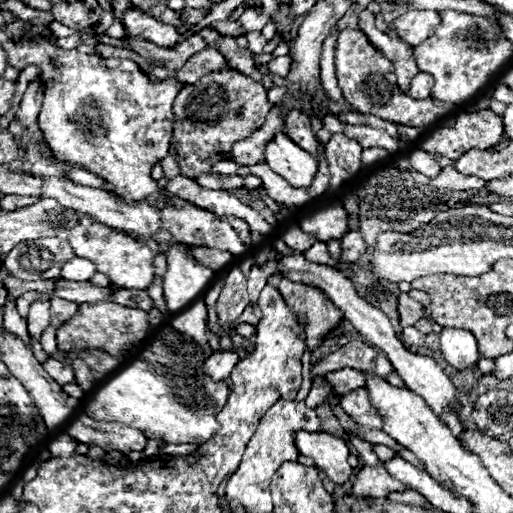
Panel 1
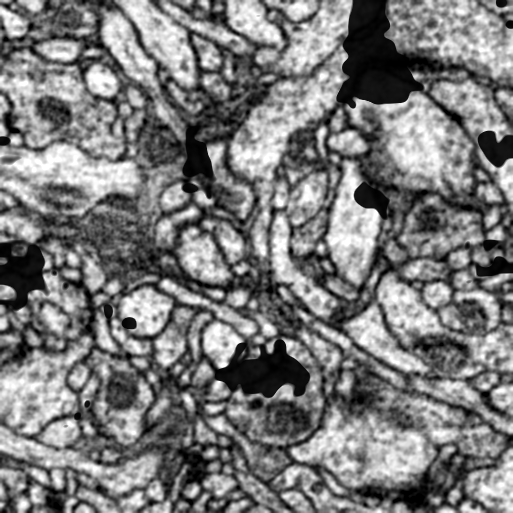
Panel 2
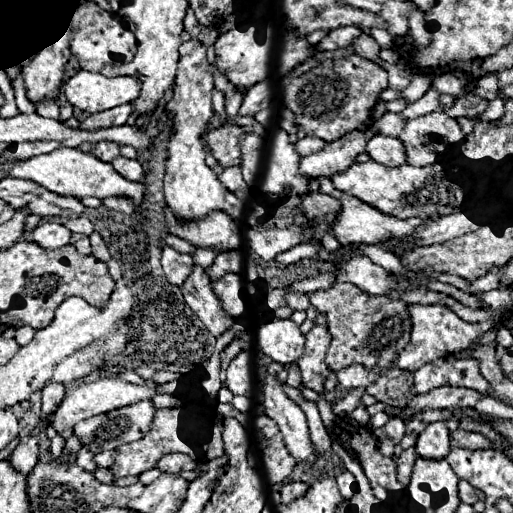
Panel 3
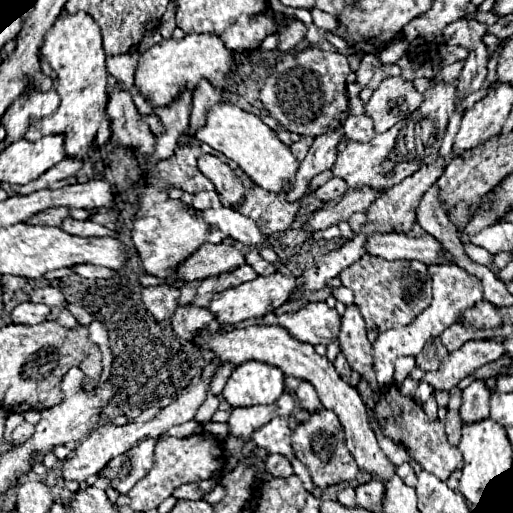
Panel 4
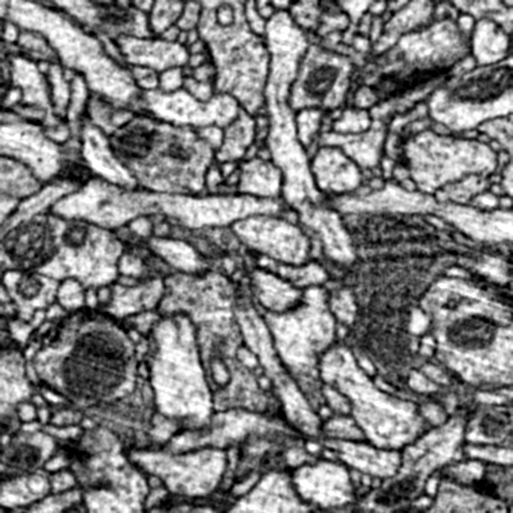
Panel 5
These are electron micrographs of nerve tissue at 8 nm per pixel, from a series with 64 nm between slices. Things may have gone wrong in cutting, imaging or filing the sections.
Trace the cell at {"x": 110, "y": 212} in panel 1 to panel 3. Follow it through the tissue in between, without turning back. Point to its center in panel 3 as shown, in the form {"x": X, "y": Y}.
{"x": 361, "y": 222}

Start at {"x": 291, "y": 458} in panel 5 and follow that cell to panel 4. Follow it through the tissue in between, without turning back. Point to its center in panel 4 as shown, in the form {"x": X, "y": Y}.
{"x": 67, "y": 167}

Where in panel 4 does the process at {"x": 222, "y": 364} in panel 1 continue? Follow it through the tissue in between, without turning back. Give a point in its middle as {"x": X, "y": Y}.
{"x": 206, "y": 93}

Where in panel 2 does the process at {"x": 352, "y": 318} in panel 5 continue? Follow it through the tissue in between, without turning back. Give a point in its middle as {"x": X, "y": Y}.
{"x": 174, "y": 196}

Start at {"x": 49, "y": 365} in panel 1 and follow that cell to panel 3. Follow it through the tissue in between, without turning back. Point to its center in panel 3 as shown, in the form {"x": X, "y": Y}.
{"x": 341, "y": 37}

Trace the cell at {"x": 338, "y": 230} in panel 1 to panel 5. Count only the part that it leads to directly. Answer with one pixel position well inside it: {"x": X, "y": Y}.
{"x": 264, "y": 235}

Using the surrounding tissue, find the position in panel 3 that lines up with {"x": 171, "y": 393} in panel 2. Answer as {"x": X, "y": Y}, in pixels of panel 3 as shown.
{"x": 286, "y": 406}

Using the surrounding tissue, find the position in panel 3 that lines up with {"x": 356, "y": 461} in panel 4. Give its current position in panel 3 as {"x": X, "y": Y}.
{"x": 291, "y": 463}

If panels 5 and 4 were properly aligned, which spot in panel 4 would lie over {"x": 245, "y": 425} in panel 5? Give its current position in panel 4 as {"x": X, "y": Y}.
{"x": 151, "y": 145}

